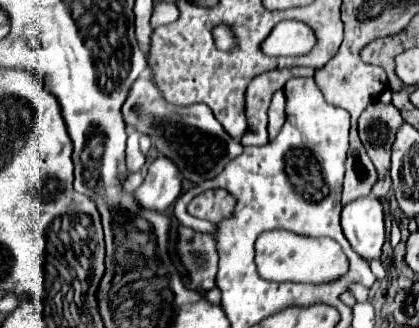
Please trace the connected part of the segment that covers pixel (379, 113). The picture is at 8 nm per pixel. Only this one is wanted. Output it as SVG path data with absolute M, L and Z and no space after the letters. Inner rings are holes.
M381 102L371 104L359 116L359 138L379 174L379 180L371 190L375 198L383 198L391 188L389 156L391 156L391 144L395 140L395 132L401 126L401 122L403 118L397 112L397 108L393 104L385 106Z

